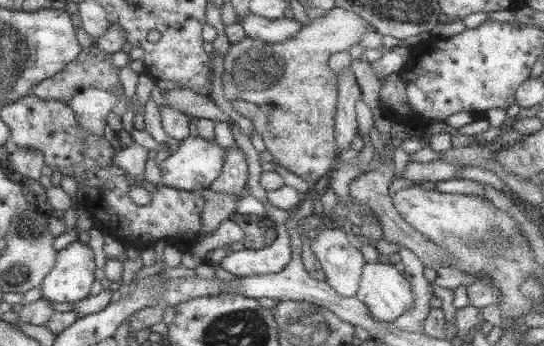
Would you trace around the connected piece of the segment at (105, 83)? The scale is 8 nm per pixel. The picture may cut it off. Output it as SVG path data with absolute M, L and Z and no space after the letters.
M91 38L91 46L88 52L81 51L77 58L69 62L60 72L52 76L50 79L44 79L32 88L30 93L37 96L40 100L60 100L62 103L68 104L69 100L75 96L77 92L82 92L87 88L98 88L114 94L116 98L123 97L123 90L118 82L118 71L112 65L112 57L110 53L102 52L97 47L96 39Z

